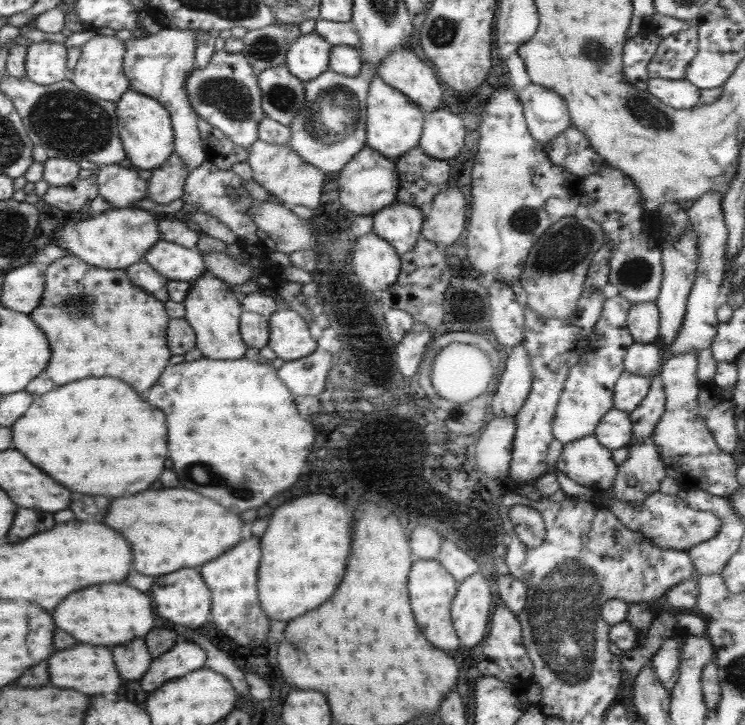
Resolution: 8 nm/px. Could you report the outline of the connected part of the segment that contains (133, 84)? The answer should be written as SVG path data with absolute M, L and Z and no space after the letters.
M162 28L156 34L142 37L131 37L125 40L124 75L128 77L130 90L151 96L162 103L170 113L171 124L174 130L174 153L179 155L182 164L189 171L202 167L207 160L206 150L201 142L197 128L198 113L192 109L188 101L188 93L184 84L197 70L196 66L196 29L169 29Z

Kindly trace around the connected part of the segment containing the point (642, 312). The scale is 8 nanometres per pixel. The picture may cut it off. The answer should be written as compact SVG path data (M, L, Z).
M656 301L650 303L632 303L628 311L627 324L634 342L659 342L659 310Z

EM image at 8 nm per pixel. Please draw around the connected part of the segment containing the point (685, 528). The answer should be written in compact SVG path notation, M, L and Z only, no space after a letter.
M658 490L648 494L642 503L636 503L636 505L622 499L610 498L609 493L599 492L599 495L603 503L610 504L610 510L626 528L640 532L644 538L648 538L653 550L655 546L658 546L664 551L687 552L697 544L714 538L722 527L722 520L718 516L712 512L690 507L679 494L664 494Z

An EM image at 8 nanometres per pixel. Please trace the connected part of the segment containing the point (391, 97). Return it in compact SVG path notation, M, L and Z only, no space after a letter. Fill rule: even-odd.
M373 77L368 86L366 145L385 158L400 159L406 152L419 146L423 134L424 114L400 90L386 84L380 77Z

